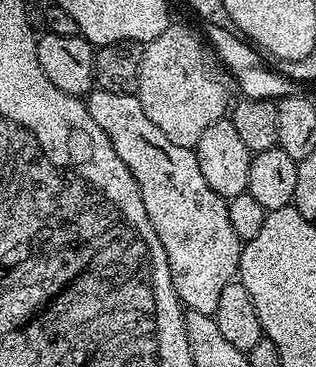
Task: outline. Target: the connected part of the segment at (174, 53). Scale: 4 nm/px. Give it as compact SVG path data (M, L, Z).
M169 23L158 38L144 45L140 67L140 84L135 90L146 110L146 118L174 142L174 146L195 149L198 138L210 125L225 119L230 99L224 88L212 77L208 60L204 57L205 45L184 24Z

